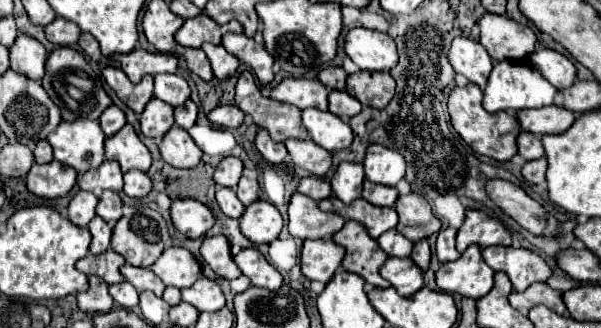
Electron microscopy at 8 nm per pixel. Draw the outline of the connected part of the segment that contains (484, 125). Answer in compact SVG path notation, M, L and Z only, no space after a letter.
M469 83L467 87L459 89L455 87L449 95L449 115L451 115L451 125L453 129L461 135L461 139L479 155L485 155L489 159L495 159L499 163L503 161L509 161L515 153L517 153L517 135L521 133L521 127L519 127L519 121L513 113L509 111L501 111L501 113L487 113L481 105L481 99L483 99L483 91Z

